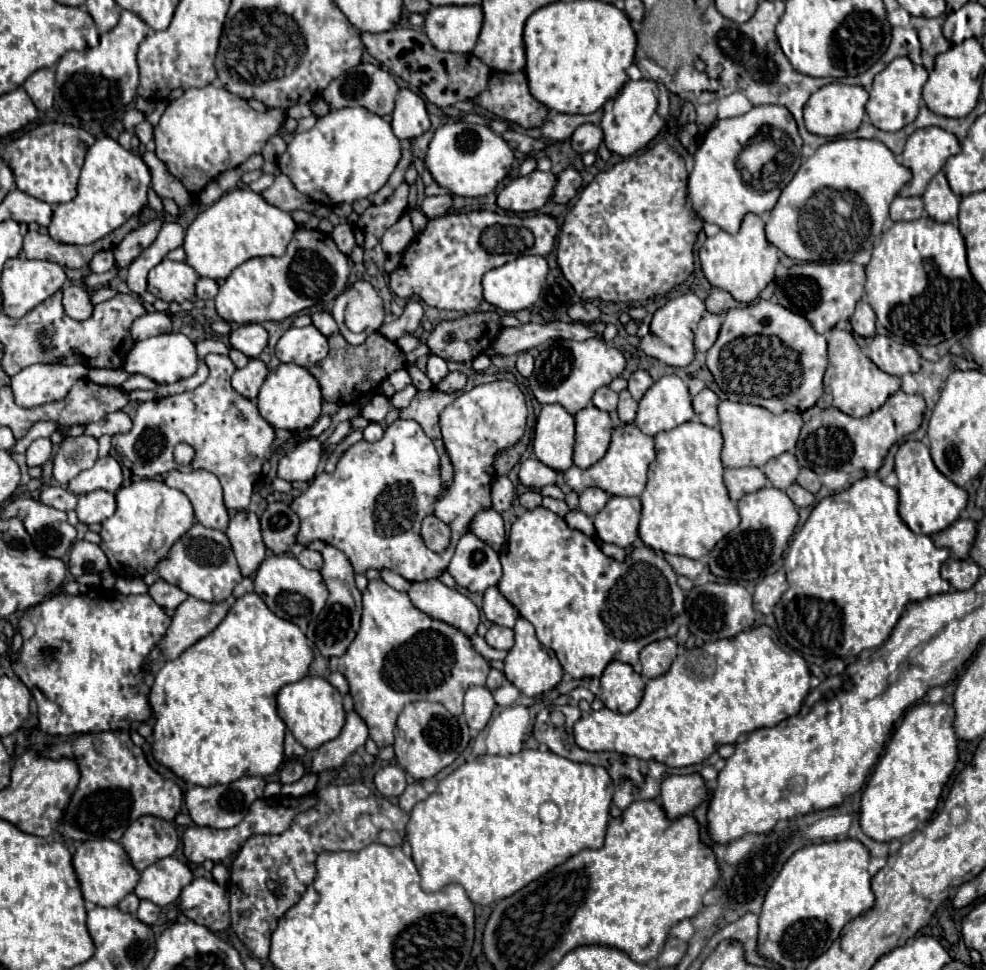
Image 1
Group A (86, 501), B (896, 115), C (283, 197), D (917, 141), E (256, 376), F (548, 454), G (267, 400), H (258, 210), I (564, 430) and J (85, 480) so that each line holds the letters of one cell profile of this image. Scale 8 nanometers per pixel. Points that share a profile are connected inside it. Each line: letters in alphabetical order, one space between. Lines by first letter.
A
B
C
D
E
F I
G
H
J

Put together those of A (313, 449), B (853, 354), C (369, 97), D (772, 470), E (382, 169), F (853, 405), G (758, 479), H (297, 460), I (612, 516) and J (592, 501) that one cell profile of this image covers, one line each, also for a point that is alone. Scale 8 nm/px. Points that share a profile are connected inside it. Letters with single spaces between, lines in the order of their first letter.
A H
B F
C
D
E
G
I
J

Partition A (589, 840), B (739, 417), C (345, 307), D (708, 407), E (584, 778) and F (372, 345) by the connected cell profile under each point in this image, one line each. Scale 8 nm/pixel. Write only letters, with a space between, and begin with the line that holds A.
A E
B
C
D
F

